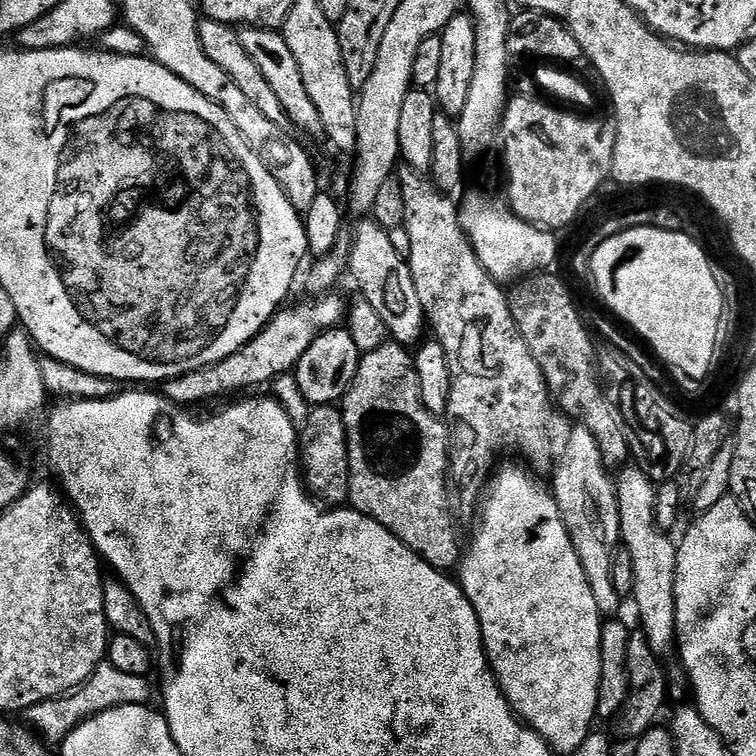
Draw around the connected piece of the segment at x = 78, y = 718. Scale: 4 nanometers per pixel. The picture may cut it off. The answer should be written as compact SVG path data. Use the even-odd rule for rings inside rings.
M107 662L102 663L94 670L94 674L86 683L80 684L71 692L54 696L50 700L39 700L34 706L27 708L26 717L28 716L29 720L27 723L35 726L45 741L63 742L73 729L91 716L97 716L110 708L127 704L147 705L151 701L148 699L152 696L151 690L148 689L148 682L143 676L125 674L123 670L118 670L118 666Z

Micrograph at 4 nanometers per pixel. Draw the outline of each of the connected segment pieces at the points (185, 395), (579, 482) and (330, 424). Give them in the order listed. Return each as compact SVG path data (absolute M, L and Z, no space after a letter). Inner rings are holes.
M324 290L319 294L312 294L316 296L298 301L293 308L281 307L268 321L268 325L246 346L218 362L210 362L192 372L172 377L163 385L163 395L169 396L178 405L193 406L192 404L210 400L214 396L226 396L230 392L240 394L245 390L255 389L252 388L255 384L264 384L283 372L291 373L310 346L310 342L321 332L341 323L346 312L346 300L334 291Z
M572 426L564 436L560 449L556 452L556 473L550 479L550 491L556 497L562 522L570 534L570 542L582 562L586 582L590 582L590 591L594 593L594 602L598 602L601 617L612 618L622 604L618 590L614 590L610 578L610 554L614 538L620 535L620 511L613 477L608 477L606 467L595 438L585 428Z
M318 404L304 420L298 432L298 463L302 479L311 495L328 506L340 506L347 501L350 470L348 469L348 436L339 407Z

